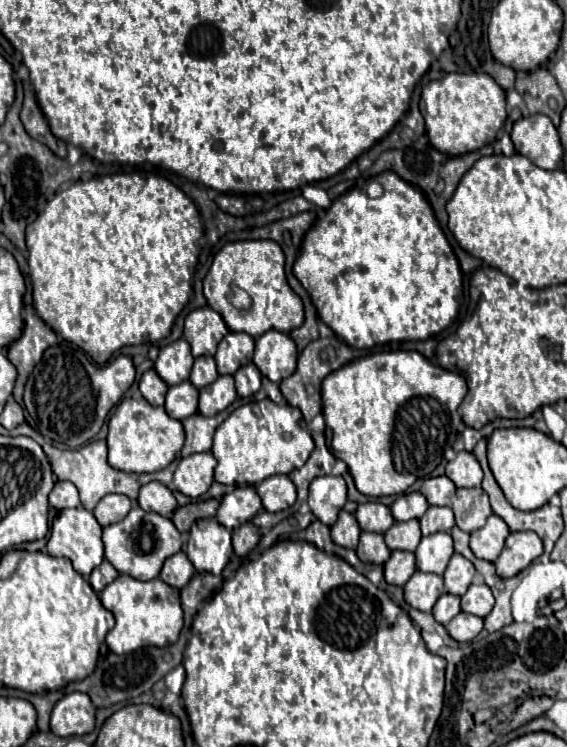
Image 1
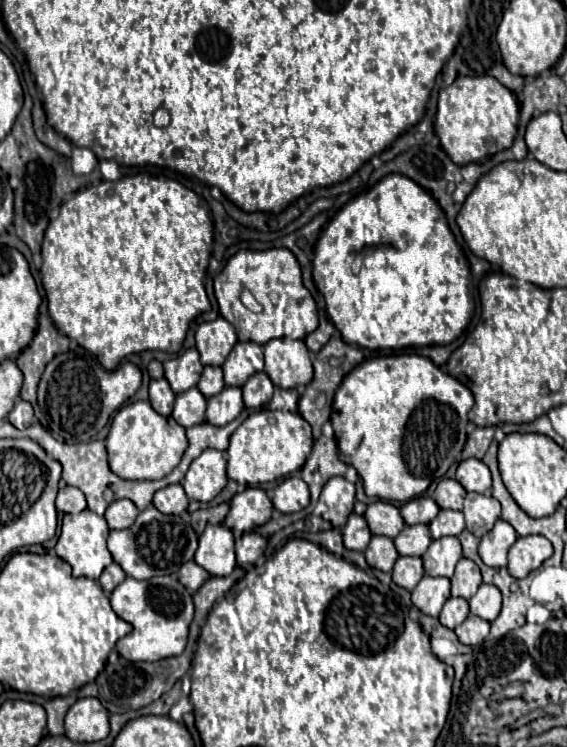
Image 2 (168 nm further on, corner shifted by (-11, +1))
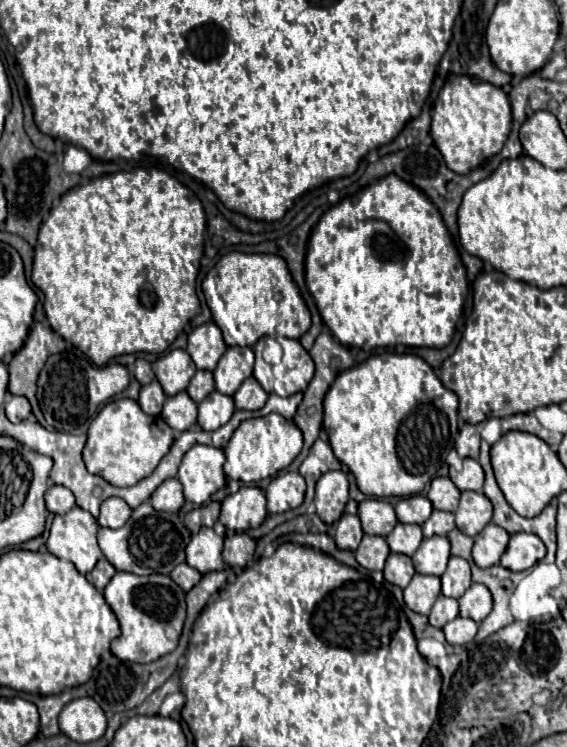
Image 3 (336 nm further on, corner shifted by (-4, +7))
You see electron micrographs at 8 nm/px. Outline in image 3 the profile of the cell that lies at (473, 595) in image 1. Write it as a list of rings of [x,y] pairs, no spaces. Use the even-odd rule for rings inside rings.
[[[472,583],[470,589],[458,599],[458,603],[460,615],[470,617],[476,623],[480,623],[492,611],[492,595],[488,593],[488,587],[480,583]]]

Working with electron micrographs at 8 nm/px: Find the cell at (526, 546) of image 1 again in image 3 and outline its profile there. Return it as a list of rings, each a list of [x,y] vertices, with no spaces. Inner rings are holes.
[[[514,533],[502,555],[502,565],[510,571],[526,571],[546,555],[546,547],[538,535]]]

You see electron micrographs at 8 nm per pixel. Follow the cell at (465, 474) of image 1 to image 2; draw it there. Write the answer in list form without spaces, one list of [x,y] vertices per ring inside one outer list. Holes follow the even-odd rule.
[[[465,459],[457,467],[457,481],[473,493],[487,493],[491,489],[489,467],[479,459]]]

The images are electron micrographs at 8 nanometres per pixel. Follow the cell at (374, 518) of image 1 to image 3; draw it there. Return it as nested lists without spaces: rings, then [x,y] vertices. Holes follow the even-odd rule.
[[[366,499],[358,505],[358,517],[362,521],[362,529],[368,535],[386,537],[398,523],[394,507],[388,501]]]

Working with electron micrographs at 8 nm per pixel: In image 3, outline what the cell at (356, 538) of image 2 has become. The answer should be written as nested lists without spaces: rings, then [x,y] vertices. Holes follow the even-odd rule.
[[[344,513],[340,519],[338,519],[338,525],[336,525],[336,545],[338,549],[348,549],[348,551],[356,551],[360,541],[362,541],[362,527],[360,527],[360,519],[358,515],[348,515]]]

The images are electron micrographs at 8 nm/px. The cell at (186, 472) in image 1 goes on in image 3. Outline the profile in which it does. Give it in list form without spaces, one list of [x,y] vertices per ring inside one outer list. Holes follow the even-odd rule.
[[[194,445],[182,459],[178,481],[184,487],[186,501],[204,505],[224,483],[224,451],[210,445]]]

